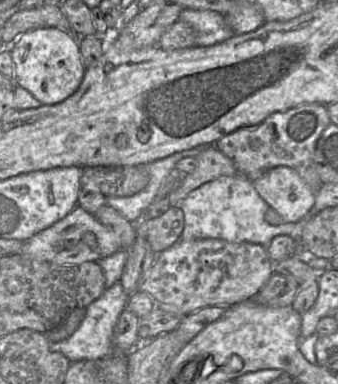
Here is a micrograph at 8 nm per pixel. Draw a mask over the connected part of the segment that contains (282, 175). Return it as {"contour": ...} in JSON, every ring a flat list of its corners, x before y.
{"contour":[[290,167,271,168,252,184,262,199,279,213,284,223,301,220,315,203,316,191]]}

